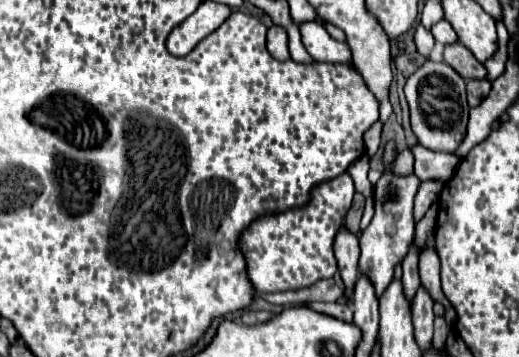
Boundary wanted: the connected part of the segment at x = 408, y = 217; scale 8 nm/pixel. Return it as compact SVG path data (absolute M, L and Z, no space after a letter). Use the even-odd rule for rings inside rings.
M386 144L384 152L384 162L388 170L382 174L378 184L374 186L374 218L370 226L360 234L360 260L358 268L360 274L364 274L372 284L374 290L378 292L378 298L382 292L388 288L388 284L394 278L394 268L400 264L410 250L410 244L414 240L414 218L412 218L412 204L414 196L418 192L420 180L410 174L410 176L392 176L392 164L396 160L396 150L394 144Z

